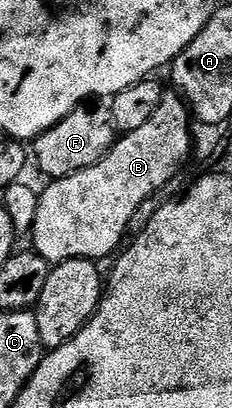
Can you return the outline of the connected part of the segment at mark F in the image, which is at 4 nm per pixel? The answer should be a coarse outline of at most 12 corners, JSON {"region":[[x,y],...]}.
{"region":[[107,102],[79,104],[33,142],[51,180],[93,166],[115,143]]}

